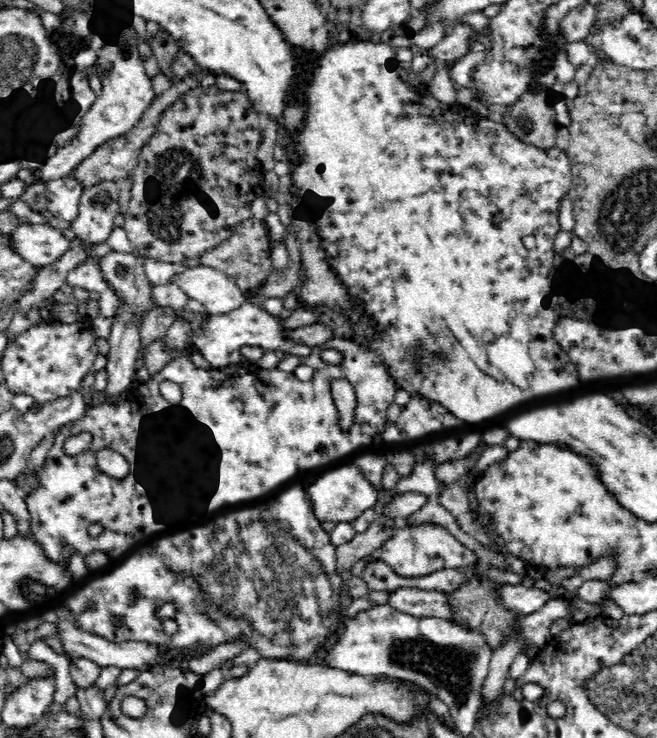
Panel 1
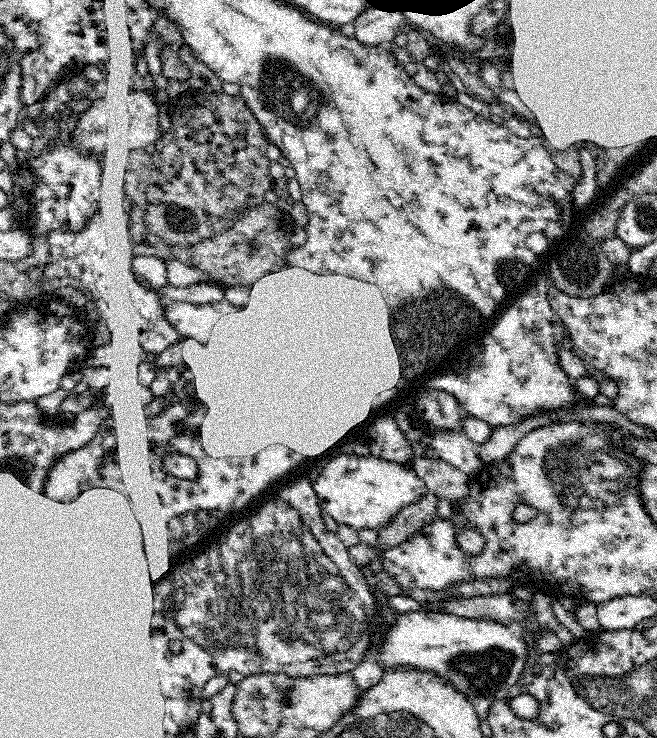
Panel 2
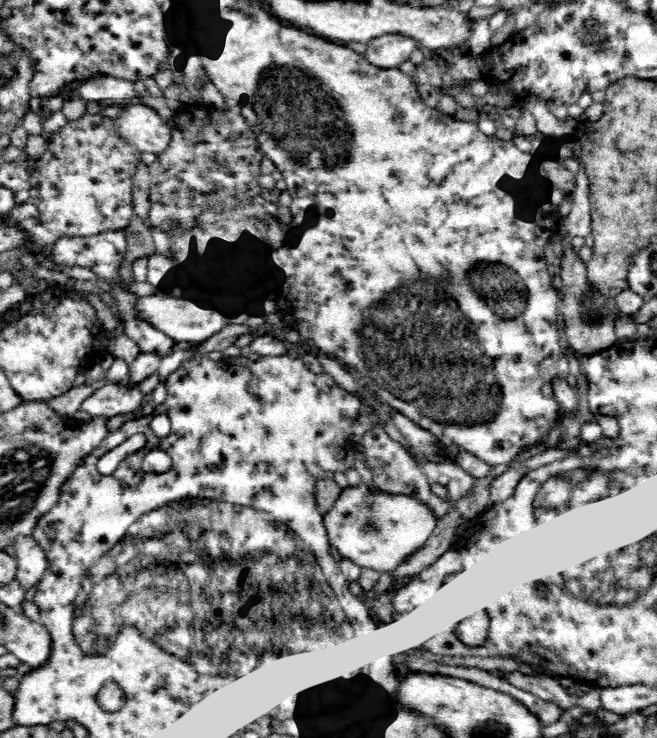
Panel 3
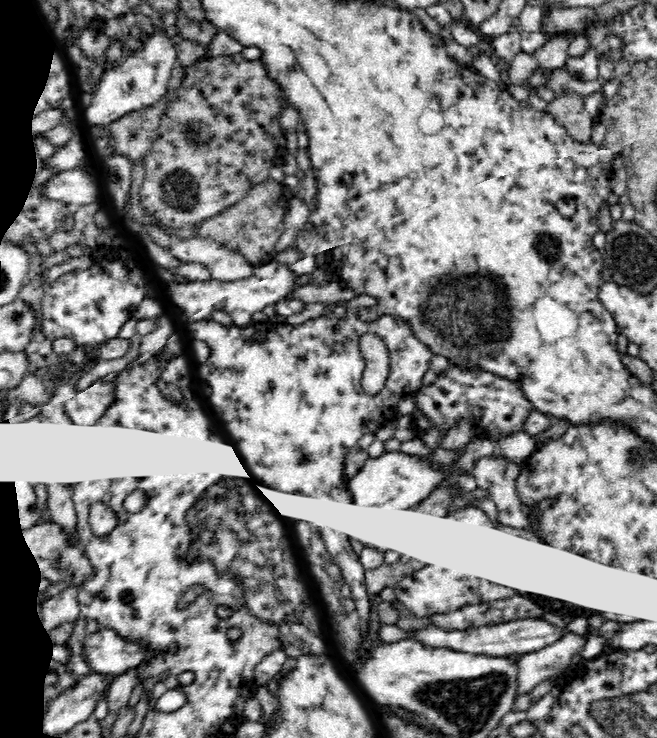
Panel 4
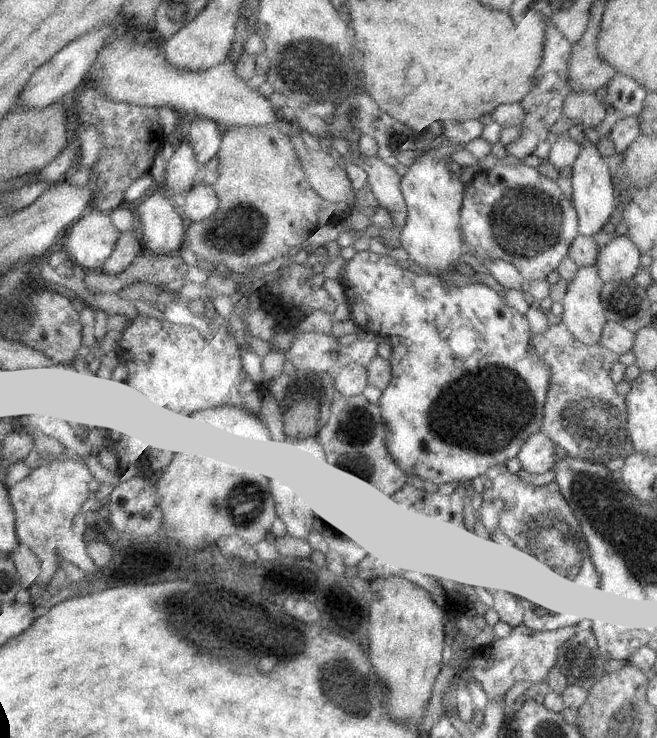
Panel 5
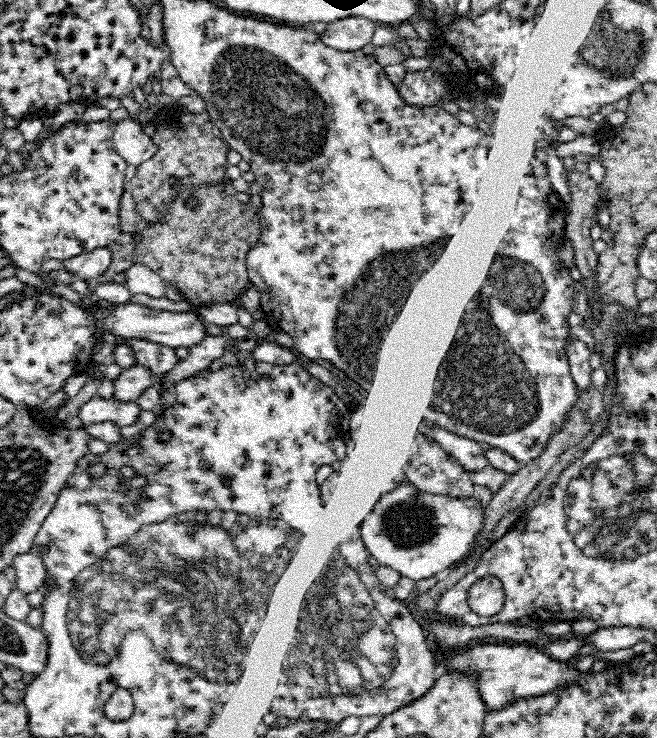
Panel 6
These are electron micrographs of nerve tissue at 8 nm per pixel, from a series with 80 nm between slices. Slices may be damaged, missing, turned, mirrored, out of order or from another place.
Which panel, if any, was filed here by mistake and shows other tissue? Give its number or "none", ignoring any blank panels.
5

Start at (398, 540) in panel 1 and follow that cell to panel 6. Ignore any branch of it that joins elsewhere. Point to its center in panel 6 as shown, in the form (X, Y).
(603, 543)

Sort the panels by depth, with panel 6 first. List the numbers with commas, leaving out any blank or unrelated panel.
6, 3, 2, 4, 1

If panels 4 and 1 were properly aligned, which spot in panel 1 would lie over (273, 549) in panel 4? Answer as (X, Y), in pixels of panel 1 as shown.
(209, 559)

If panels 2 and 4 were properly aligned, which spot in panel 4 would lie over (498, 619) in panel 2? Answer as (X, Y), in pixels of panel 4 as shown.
(502, 646)

